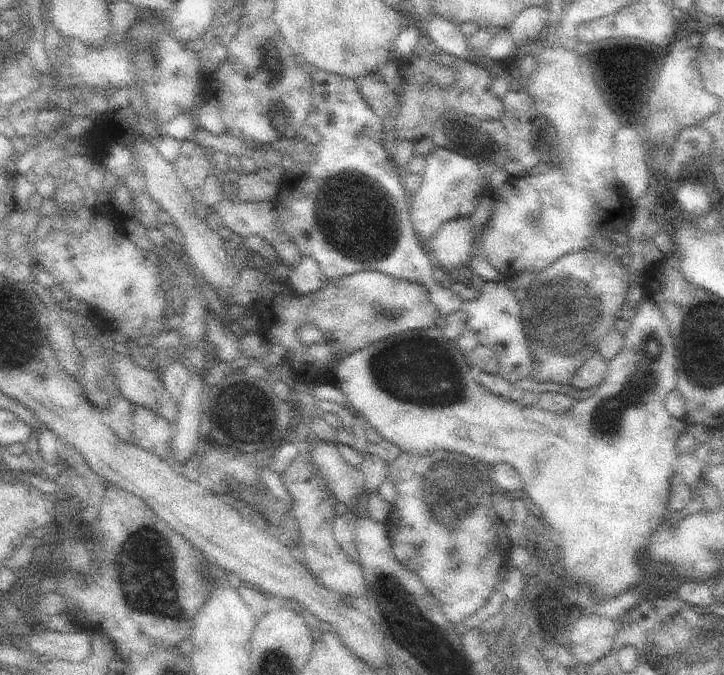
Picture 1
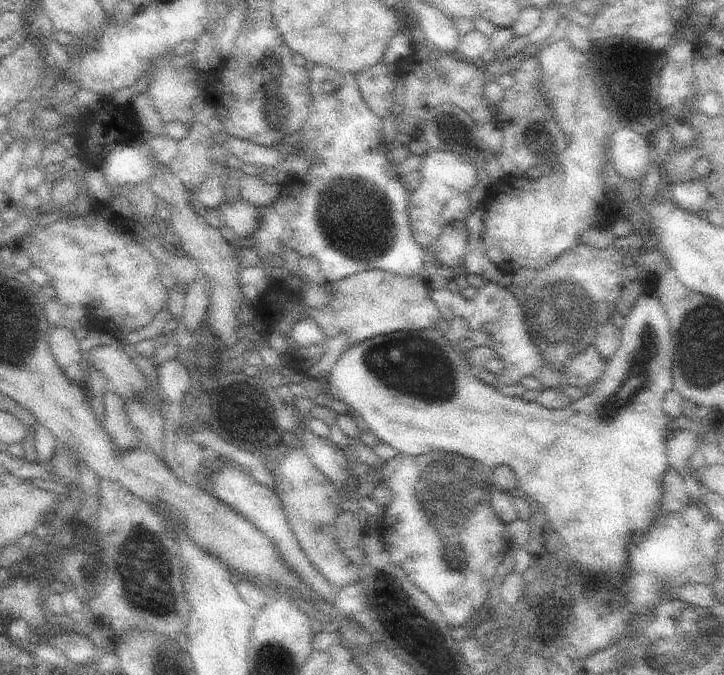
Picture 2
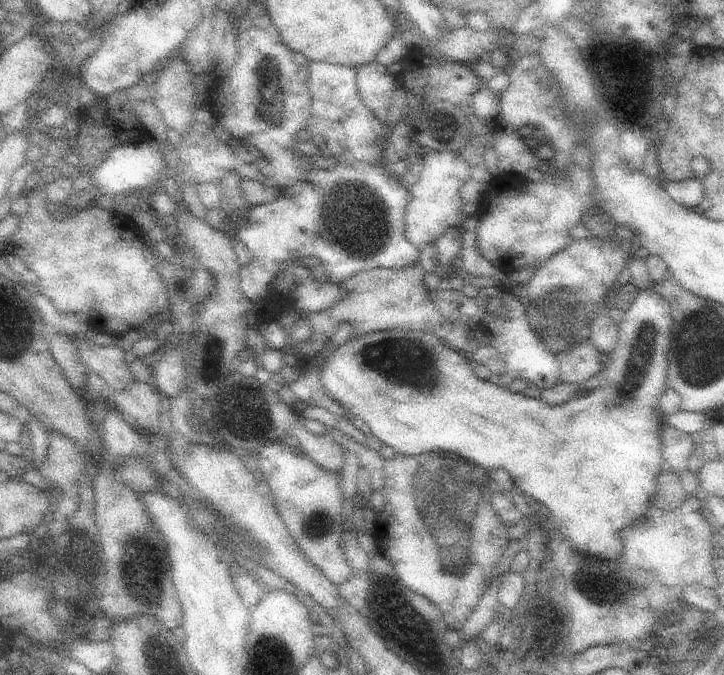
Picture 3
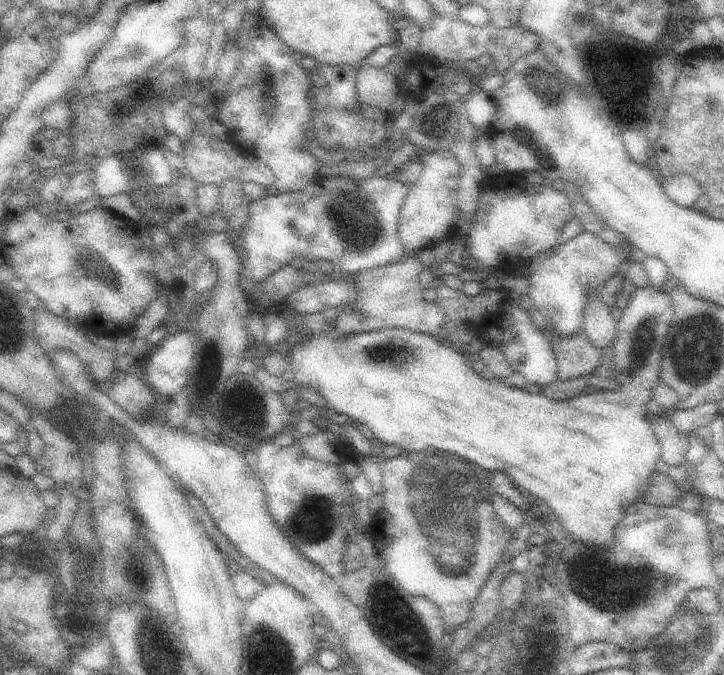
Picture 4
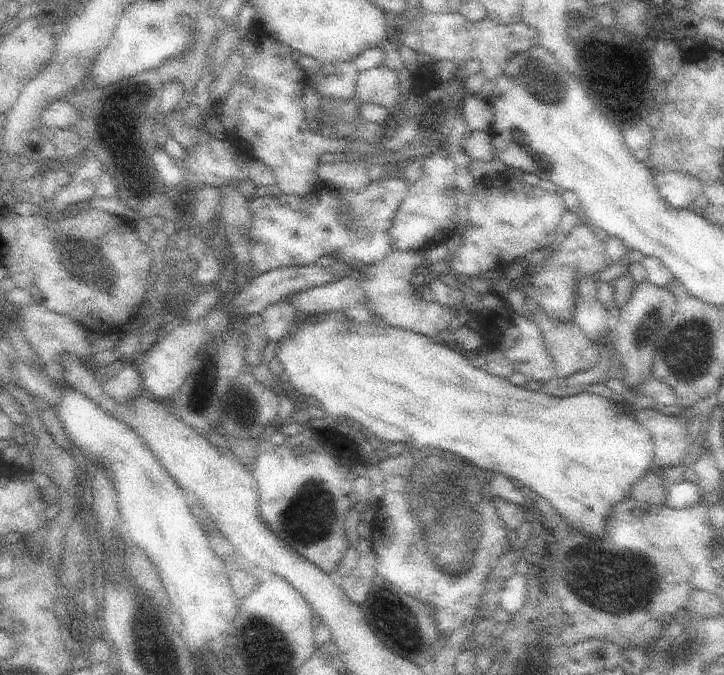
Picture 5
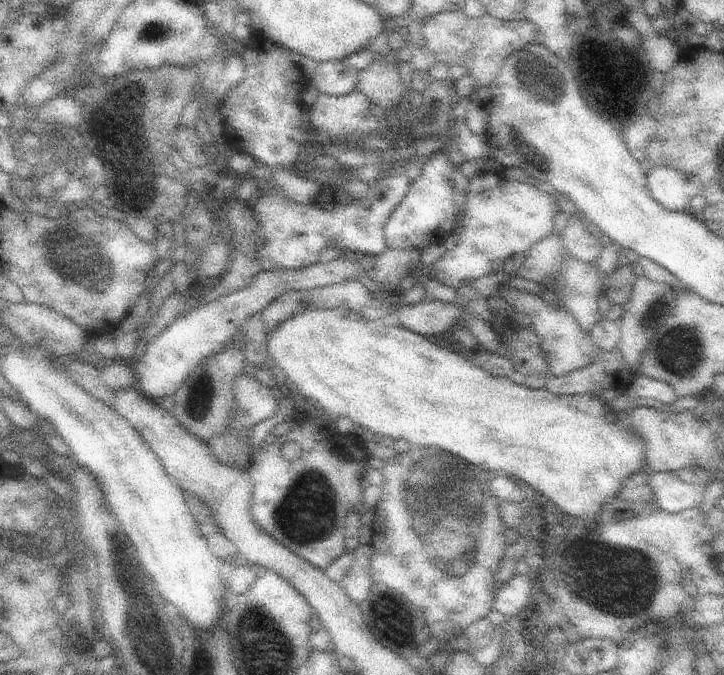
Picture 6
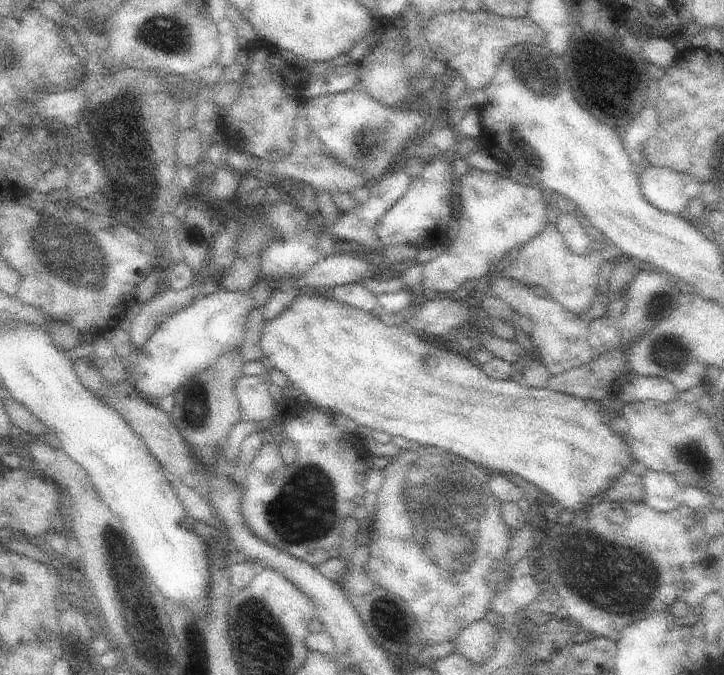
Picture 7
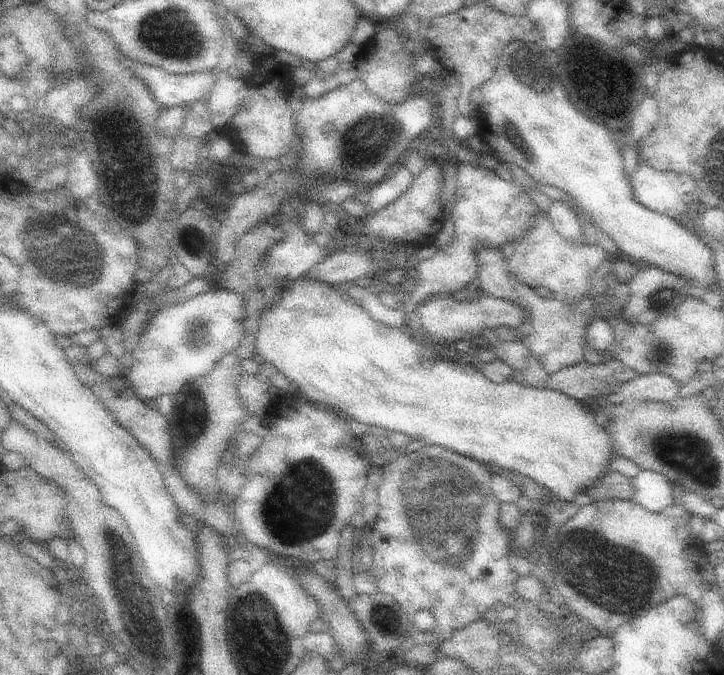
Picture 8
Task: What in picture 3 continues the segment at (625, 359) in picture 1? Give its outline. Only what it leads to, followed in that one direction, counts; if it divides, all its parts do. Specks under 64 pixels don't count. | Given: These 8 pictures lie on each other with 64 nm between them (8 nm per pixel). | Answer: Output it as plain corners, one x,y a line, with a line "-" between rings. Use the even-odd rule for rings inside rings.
653,288
639,290
639,294
635,296
631,308
623,314
623,320
617,326
619,326
619,340
617,340
617,346
613,348
613,352
609,354
609,364
601,374
601,384
595,390
589,390
587,396
583,396
583,398
575,396
575,398
567,400
561,406
553,406
553,404
541,400
541,398
529,398
525,394
509,392
507,388
503,388
499,384
493,384
489,380
479,378
471,370
469,358
465,354
457,352
453,346
449,346
447,340
439,340
435,334
425,334
425,332
407,332
407,330
373,332
373,334
365,334
365,336
355,336
355,338
351,338
349,342
345,342
339,348
333,348
331,340
325,340
323,348
317,354
313,354
311,358
307,356
307,360
305,360
307,366
303,370
299,366
297,372
303,376
303,374
309,372
311,366
317,366
319,362
323,362
321,368
319,368
319,374
321,374
319,382
321,382
325,394
329,398
333,398
345,410
345,414
349,414
351,418
361,418
369,426
371,436
379,438
383,442
383,446
391,446
395,450
395,454
407,454
407,456
421,456
421,454
427,454
427,452
453,452
453,454
459,454
465,460
471,460
471,462
479,464
481,468
485,468
491,474
495,470
499,470
499,468
505,468
511,474
511,478
515,482
515,488
519,488
525,496
531,496
531,498
539,500
549,510
549,514
553,514
555,526
559,528
561,536
567,538
575,550
587,552
587,554
593,554
593,556
599,556
599,558
617,558
617,552
621,552
619,530
625,524
629,524
633,520
639,520
645,514
649,502
657,494
657,476
661,472
661,464
665,464
665,460
663,460
663,442
661,442
661,432
659,432
659,428
663,424
663,414
659,410
659,396
669,388
669,384
667,384
667,368
669,368
667,354
669,354
669,342
673,338
671,308
669,308
667,300
661,294
657,294

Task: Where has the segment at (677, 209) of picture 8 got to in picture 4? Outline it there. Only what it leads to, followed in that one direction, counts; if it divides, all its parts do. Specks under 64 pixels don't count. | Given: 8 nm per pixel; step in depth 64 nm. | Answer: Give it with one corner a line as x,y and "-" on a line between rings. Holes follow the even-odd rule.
675,174
675,176
663,178
659,180
659,184
663,186
663,192
667,194
667,198
683,208
693,208
695,200
705,194
705,188
693,176
687,176
687,174
681,174
681,176

